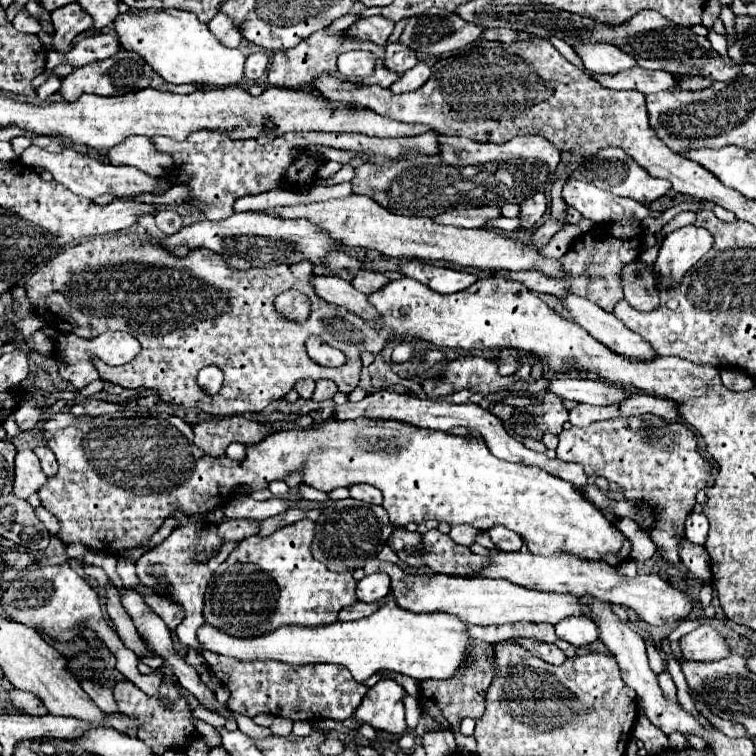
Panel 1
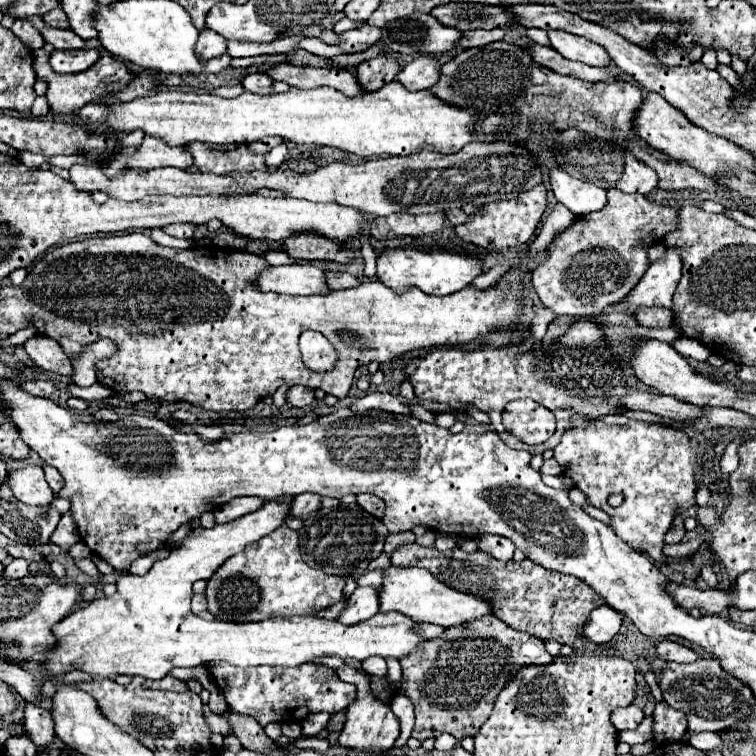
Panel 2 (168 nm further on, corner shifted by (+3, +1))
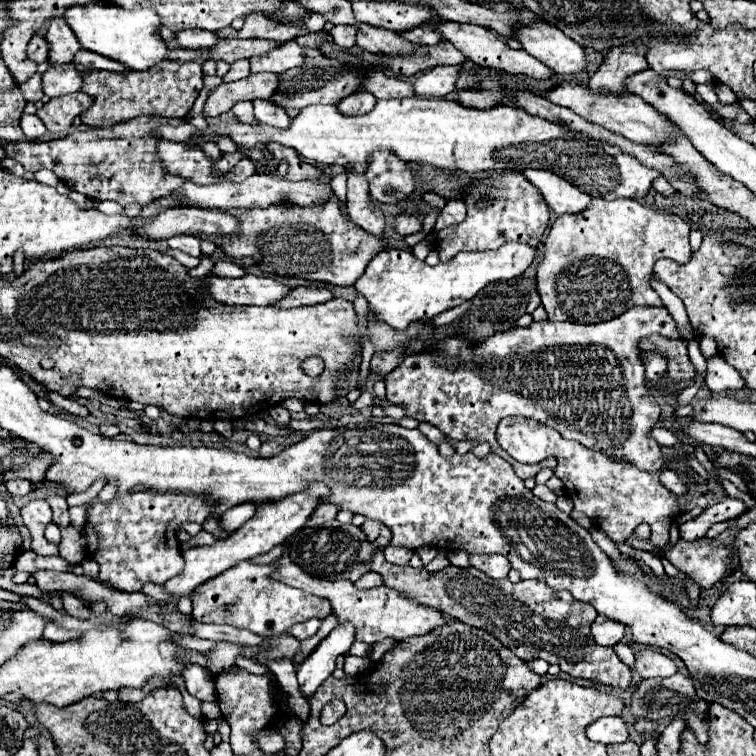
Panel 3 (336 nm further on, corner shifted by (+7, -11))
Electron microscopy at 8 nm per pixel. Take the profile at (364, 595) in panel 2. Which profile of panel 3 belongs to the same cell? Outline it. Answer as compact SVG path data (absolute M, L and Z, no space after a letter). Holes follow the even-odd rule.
M338 624L316 648L314 652L300 664L298 668L298 684L306 698L312 698L316 688L334 672L336 658L346 654L356 640L356 630L352 624Z

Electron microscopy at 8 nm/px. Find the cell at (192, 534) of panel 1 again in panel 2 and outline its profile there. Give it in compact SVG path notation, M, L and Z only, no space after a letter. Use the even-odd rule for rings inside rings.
M194 594L192 596L192 612L197 616L203 616L205 620L215 620L215 616L208 612L205 594Z

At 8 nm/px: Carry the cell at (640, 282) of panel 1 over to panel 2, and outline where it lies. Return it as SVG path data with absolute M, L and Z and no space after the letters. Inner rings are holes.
M640 308L640 312L636 312L636 320L640 326L646 328L666 328L672 326L672 310Z

